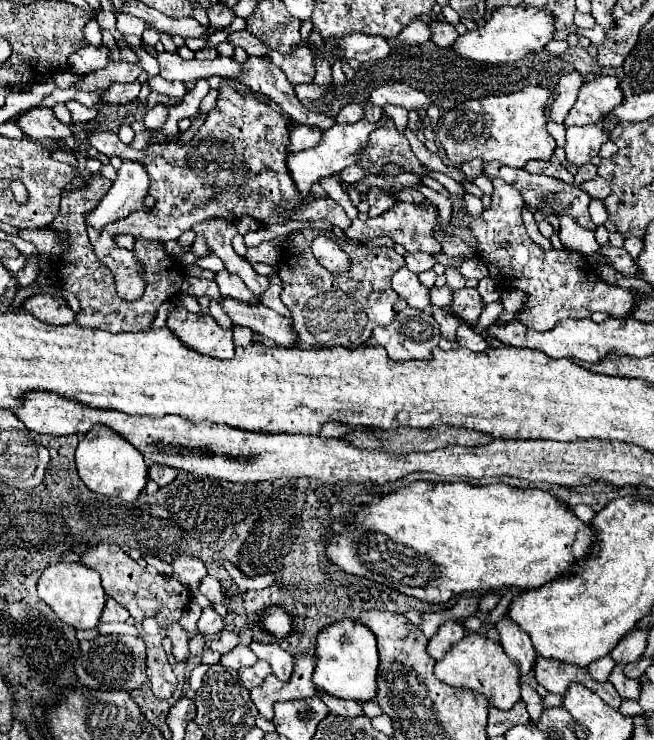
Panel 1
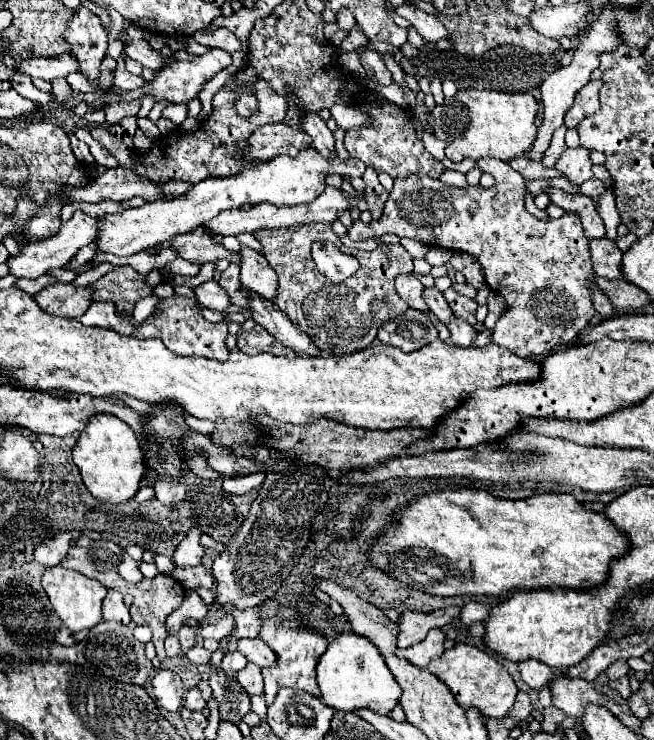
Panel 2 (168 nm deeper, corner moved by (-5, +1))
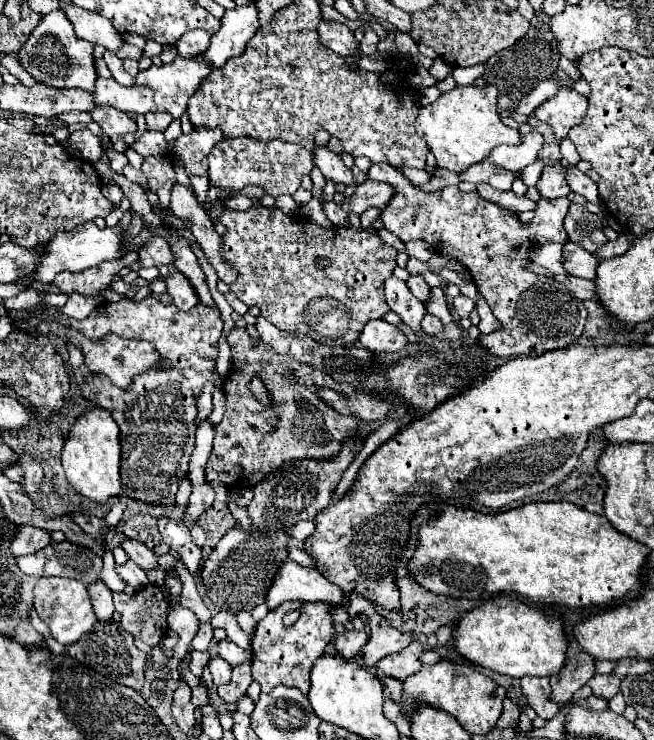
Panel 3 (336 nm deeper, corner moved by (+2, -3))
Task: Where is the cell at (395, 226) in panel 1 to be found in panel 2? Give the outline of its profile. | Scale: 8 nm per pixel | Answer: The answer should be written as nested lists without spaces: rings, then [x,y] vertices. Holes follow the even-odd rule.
[[[479,159],[477,165],[481,171],[491,173],[495,177],[493,187],[483,189],[477,185],[459,189],[453,185],[445,185],[439,179],[417,177],[417,175],[395,179],[383,215],[371,223],[353,221],[347,235],[349,239],[359,241],[359,239],[377,239],[383,233],[393,233],[399,237],[421,241],[425,245],[457,249],[473,255],[483,267],[487,285],[507,301],[507,311],[493,327],[493,343],[509,349],[517,357],[543,359],[555,345],[571,343],[575,335],[579,335],[579,331],[585,329],[595,315],[591,283],[595,283],[597,275],[591,271],[591,255],[587,251],[589,239],[583,235],[583,227],[575,213],[567,213],[561,219],[537,221],[525,209],[527,181],[517,171],[513,171],[505,161]]]

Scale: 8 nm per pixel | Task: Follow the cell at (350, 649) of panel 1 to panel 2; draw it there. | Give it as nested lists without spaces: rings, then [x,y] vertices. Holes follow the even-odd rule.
[[[353,631],[341,633],[329,643],[327,651],[317,663],[317,683],[323,703],[337,711],[355,711],[367,707],[379,715],[387,715],[401,697],[401,687],[395,683],[389,667],[379,655],[379,649],[369,639],[363,639]]]

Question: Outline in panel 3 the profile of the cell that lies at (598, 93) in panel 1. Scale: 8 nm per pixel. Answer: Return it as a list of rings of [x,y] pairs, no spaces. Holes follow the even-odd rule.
[[[560,89],[554,97],[546,99],[542,105],[534,109],[534,117],[542,123],[548,123],[554,131],[556,141],[562,141],[568,131],[584,119],[588,107],[588,99],[578,91]]]

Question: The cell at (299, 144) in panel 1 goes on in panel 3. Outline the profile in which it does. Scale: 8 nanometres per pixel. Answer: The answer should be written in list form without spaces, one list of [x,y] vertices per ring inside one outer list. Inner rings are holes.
[[[222,139],[212,149],[208,157],[208,179],[216,183],[216,187],[228,187],[228,191],[240,191],[242,187],[260,183],[264,191],[272,197],[278,195],[294,195],[300,187],[300,179],[312,171],[312,153],[304,147],[284,143],[280,139],[272,141],[258,141],[258,139]]]

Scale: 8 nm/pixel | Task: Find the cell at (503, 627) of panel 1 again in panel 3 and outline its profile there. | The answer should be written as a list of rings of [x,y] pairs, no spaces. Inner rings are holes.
[[[524,677],[522,691],[528,699],[528,705],[536,711],[536,715],[540,719],[550,721],[560,711],[560,707],[548,699],[548,695],[550,695],[550,679],[548,677]]]

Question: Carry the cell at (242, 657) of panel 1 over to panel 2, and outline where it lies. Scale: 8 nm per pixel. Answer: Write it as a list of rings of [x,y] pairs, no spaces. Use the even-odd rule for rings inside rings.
[[[229,651],[229,653],[225,653],[225,657],[223,657],[223,661],[221,661],[219,667],[221,667],[225,673],[237,673],[237,671],[241,671],[245,665],[247,665],[247,659],[243,659],[243,655],[241,655],[239,651]]]

